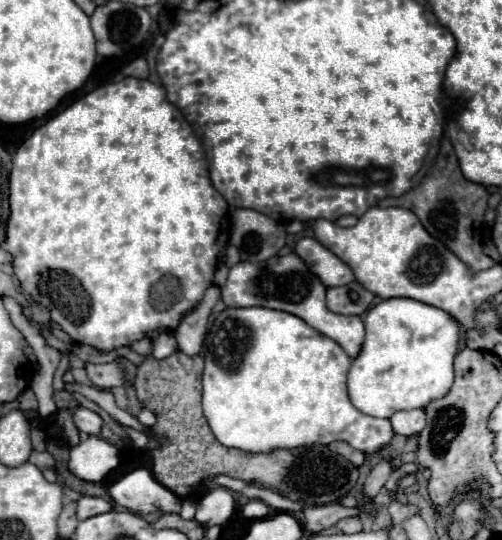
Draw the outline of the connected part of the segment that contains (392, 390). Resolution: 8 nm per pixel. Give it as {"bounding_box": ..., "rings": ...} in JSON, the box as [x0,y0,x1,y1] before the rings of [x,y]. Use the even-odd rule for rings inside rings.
{"bounding_box":[348,299,458,417],"rings":[[[386,299],[374,305],[364,319],[366,337],[358,357],[348,371],[348,395],[352,405],[372,417],[392,417],[402,409],[424,409],[430,401],[444,397],[454,381],[452,361],[458,353],[458,323],[442,309],[414,299]]]}

